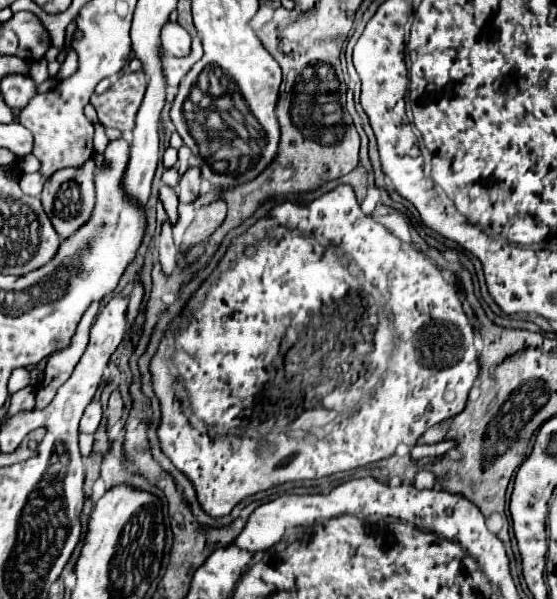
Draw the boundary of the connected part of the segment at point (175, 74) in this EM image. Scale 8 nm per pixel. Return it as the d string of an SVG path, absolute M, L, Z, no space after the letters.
M195 37L193 39L193 51L189 57L173 57L173 55L165 55L163 57L163 67L165 67L165 75L167 75L167 85L179 85L181 79L187 75L187 71L191 71L193 63L203 55L201 51L201 39Z

